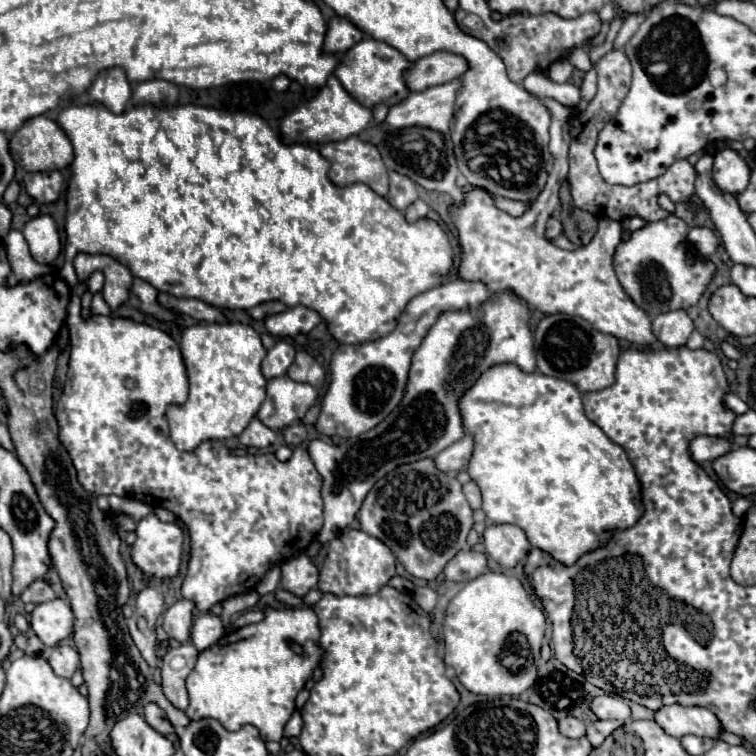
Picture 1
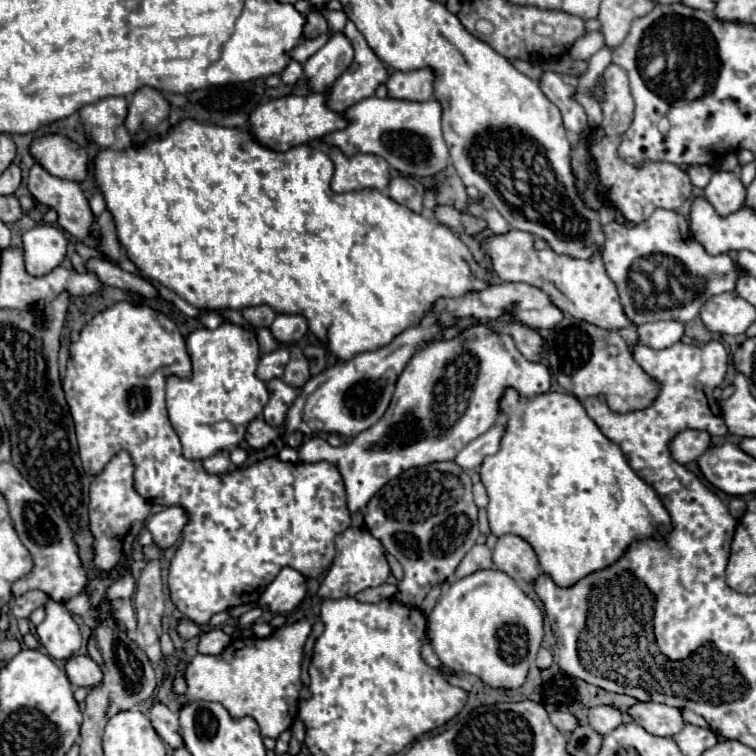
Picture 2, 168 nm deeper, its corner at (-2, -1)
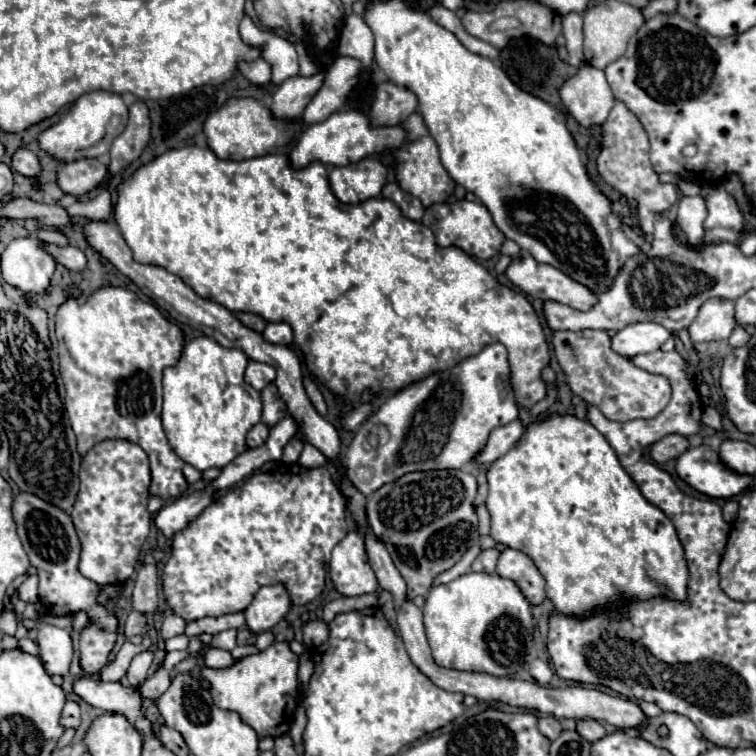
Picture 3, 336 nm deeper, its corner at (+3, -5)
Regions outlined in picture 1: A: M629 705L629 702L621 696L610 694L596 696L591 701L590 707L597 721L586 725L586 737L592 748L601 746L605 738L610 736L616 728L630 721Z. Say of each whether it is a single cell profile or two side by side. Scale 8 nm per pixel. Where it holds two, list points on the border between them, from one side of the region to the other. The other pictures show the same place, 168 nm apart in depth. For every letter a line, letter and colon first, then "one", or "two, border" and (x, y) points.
A: two, border (597, 719), (618, 719), (624, 721)

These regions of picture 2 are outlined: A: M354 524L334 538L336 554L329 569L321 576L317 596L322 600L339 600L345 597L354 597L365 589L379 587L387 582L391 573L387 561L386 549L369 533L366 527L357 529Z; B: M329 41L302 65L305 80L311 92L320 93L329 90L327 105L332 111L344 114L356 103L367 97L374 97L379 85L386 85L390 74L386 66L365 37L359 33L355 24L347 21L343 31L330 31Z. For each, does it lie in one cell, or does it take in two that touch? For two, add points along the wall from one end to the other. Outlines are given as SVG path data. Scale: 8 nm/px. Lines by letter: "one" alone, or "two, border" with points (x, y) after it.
A: one
B: two, border (343, 31), (352, 45), (353, 58), (329, 89)

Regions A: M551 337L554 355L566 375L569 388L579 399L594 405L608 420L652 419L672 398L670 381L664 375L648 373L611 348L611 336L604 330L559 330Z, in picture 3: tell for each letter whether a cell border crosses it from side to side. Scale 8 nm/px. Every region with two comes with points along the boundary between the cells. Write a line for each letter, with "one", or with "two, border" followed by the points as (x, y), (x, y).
A: one

